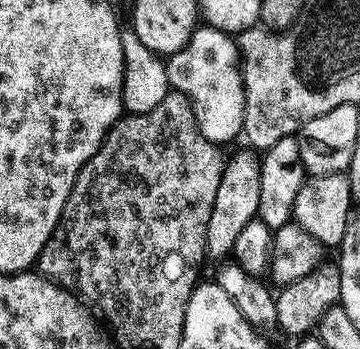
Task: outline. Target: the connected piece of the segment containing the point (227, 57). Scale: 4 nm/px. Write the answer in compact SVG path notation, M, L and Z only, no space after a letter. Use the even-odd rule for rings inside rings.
M198 27L188 44L168 58L169 84L193 103L197 125L207 139L229 141L245 124L245 82L239 64L239 45L230 34L212 27Z

